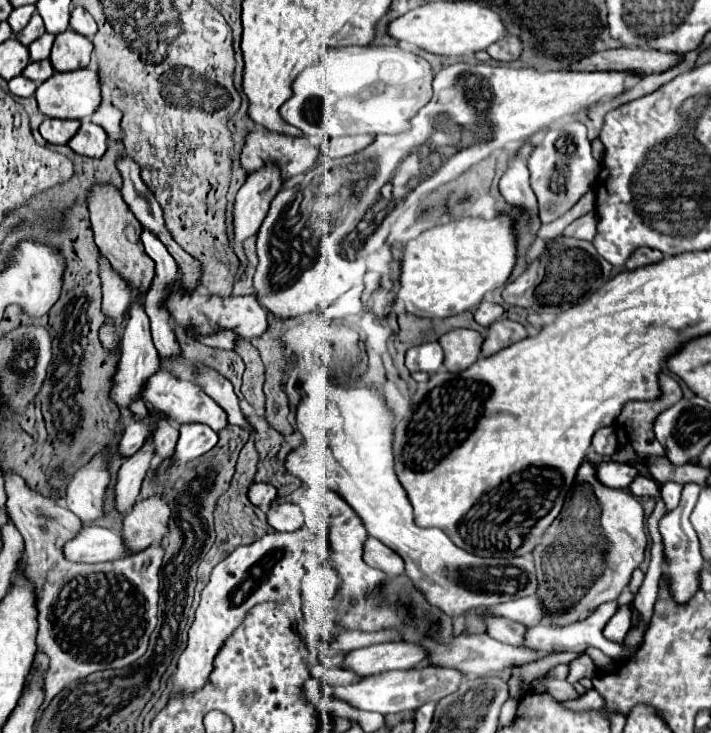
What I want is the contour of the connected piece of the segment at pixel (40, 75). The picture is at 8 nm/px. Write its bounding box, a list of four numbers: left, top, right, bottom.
[22,59,54,83]

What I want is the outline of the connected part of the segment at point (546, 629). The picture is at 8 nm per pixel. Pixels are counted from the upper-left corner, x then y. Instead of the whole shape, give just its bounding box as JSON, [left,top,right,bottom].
[526,601,638,663]

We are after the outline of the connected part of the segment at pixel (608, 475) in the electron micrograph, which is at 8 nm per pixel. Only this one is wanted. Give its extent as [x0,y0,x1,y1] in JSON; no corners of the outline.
[596,461,636,489]

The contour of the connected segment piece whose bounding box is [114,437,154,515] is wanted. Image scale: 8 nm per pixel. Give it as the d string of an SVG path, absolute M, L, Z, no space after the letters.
M148 437L148 441L144 441L144 449L136 451L122 463L114 485L114 501L116 501L116 511L120 515L128 513L128 509L132 509L132 505L136 503L140 495L140 485L146 477L146 471L150 469L152 457L154 457L154 445L152 437Z

